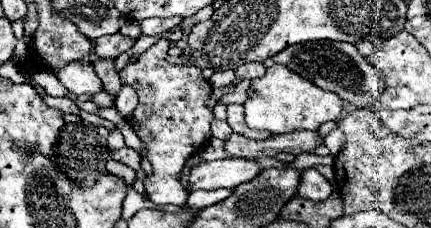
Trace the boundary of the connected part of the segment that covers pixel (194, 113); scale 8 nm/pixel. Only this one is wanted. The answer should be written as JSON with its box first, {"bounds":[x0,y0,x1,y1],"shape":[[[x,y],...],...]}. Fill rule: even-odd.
{"bounds":[120,37,214,205],"shape":[[[160,37],[150,49],[146,49],[138,61],[128,63],[122,71],[120,71],[120,81],[122,85],[132,85],[138,93],[138,107],[134,109],[132,117],[128,119],[128,123],[132,125],[132,129],[136,131],[136,135],[142,141],[142,155],[150,161],[153,172],[147,175],[144,180],[145,191],[149,199],[157,205],[186,205],[189,192],[179,182],[182,167],[186,163],[186,159],[190,155],[194,155],[210,137],[210,123],[214,119],[212,111],[204,105],[208,95],[212,93],[212,85],[210,81],[206,81],[200,73],[198,67],[194,65],[170,65],[166,61],[168,57],[168,41],[164,37]]]}

